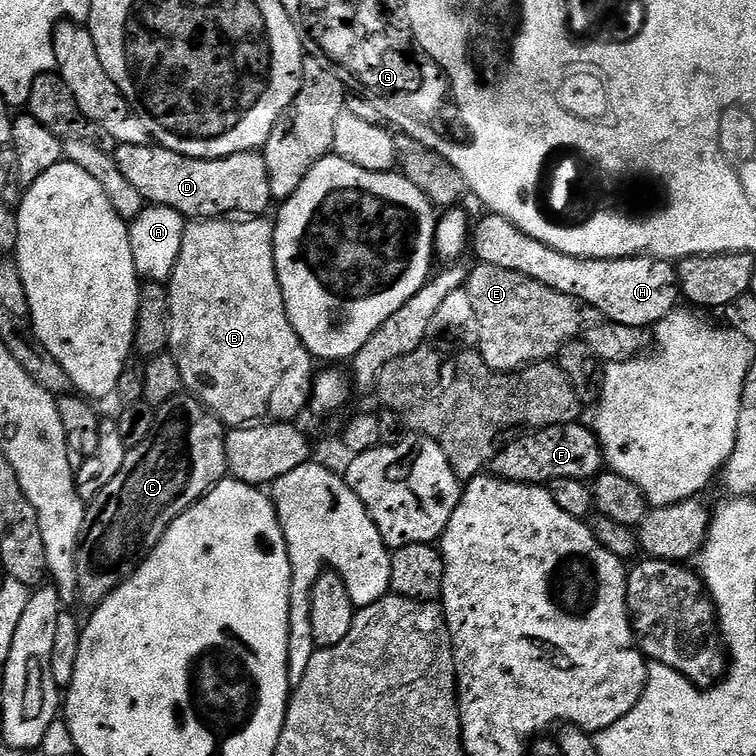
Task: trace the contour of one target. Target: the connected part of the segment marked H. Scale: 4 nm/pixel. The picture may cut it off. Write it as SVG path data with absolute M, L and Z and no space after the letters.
M484 214L480 221L475 221L470 232L470 252L476 255L479 263L490 266L502 266L502 270L514 270L518 274L526 274L526 278L534 278L534 282L542 282L542 286L550 286L550 290L558 290L558 294L566 294L570 298L592 309L593 313L600 312L605 321L622 326L634 326L645 330L651 329L659 320L677 311L681 303L680 274L677 265L670 260L659 260L657 256L627 256L613 260L595 260L562 254L562 250L554 250L546 246L546 242L538 242L538 238L530 238L514 222L502 218L499 214Z

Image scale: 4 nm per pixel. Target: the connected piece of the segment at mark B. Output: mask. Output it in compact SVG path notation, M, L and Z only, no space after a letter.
M221 218L219 220L198 220L189 223L184 230L182 250L178 254L178 262L172 271L172 279L167 281L168 301L170 302L170 338L168 346L170 354L178 362L178 370L182 370L184 388L200 400L225 426L247 426L257 422L292 422L303 408L307 409L312 395L314 379L314 358L306 350L306 346L298 338L290 318L286 314L286 306L282 298L282 290L276 273L274 258L273 221L268 218Z

